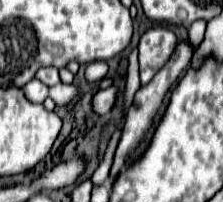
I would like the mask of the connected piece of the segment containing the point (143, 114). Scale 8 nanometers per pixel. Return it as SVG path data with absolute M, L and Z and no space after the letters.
M178 44L176 50L174 50L174 54L170 56L170 60L166 62L166 66L152 78L150 84L142 86L142 88L136 92L134 102L132 102L132 106L128 108L128 116L126 116L126 122L124 122L124 128L122 128L122 138L120 138L118 148L116 148L116 154L114 154L114 164L112 164L110 176L108 176L108 184L114 184L114 180L118 178L118 174L120 174L122 170L126 170L126 166L130 164L130 154L140 148L146 132L150 130L150 126L152 126L152 122L154 122L154 116L156 116L158 108L162 106L162 102L164 102L164 98L166 98L166 94L172 90L172 86L178 82L178 78L180 78L180 76L186 72L186 68L190 66L192 52L194 52L194 48L192 48L190 44Z

